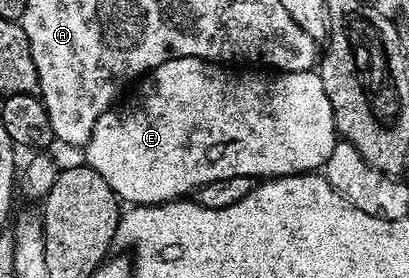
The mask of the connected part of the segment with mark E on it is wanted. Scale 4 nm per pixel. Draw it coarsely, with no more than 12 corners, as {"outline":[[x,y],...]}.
{"outline":[[175,57],[94,123],[129,206],[308,175],[338,140],[319,72]]}

